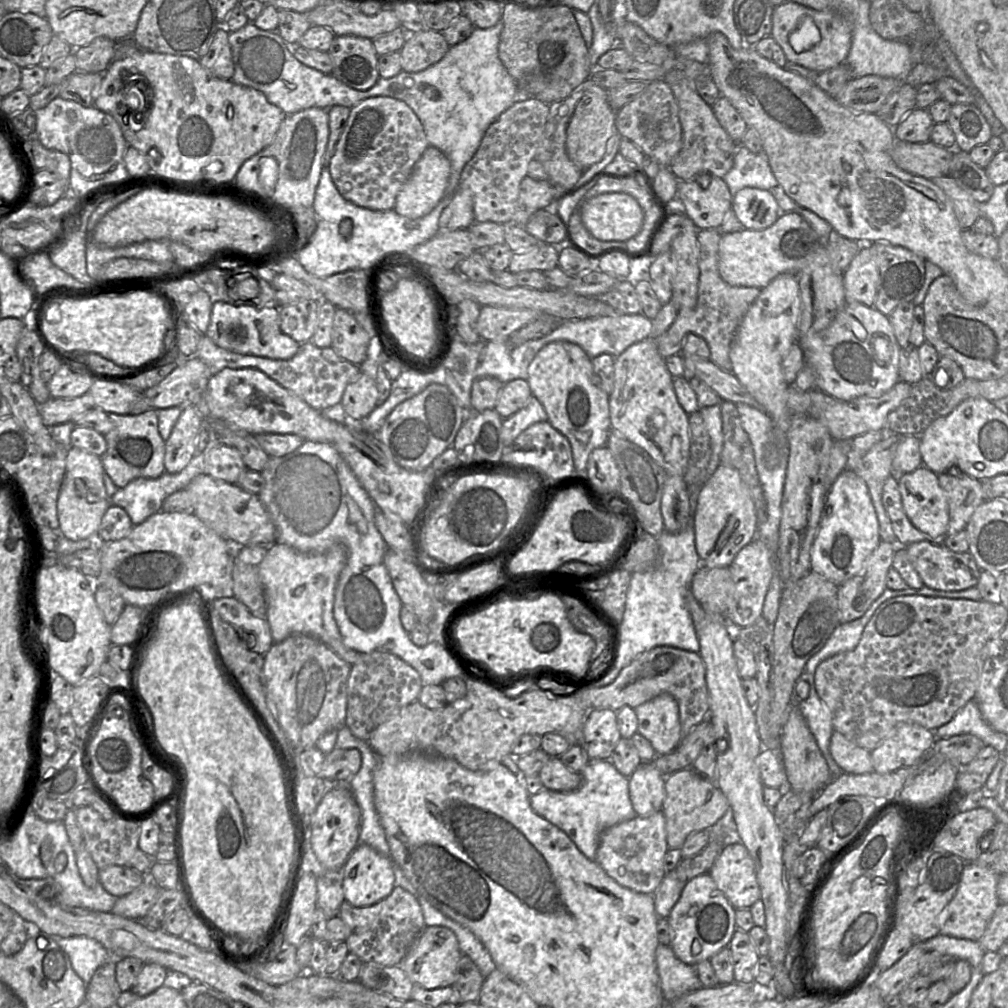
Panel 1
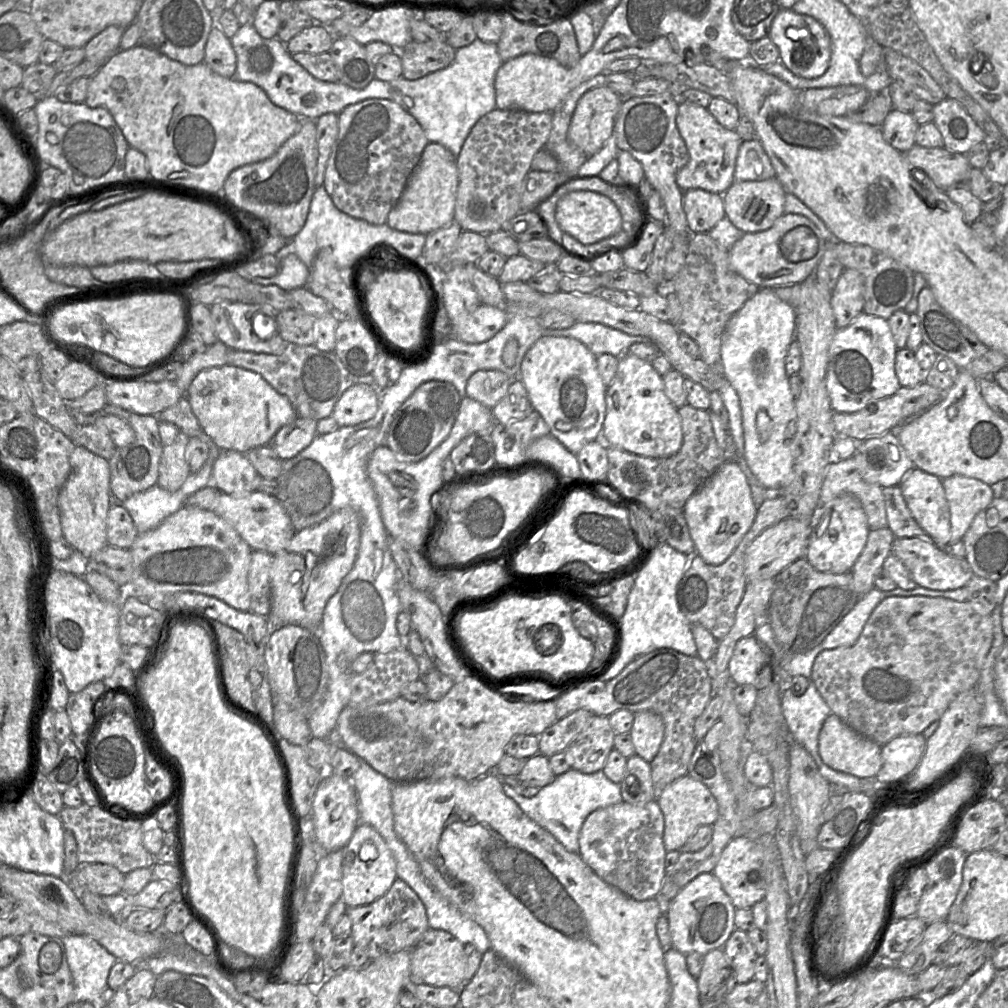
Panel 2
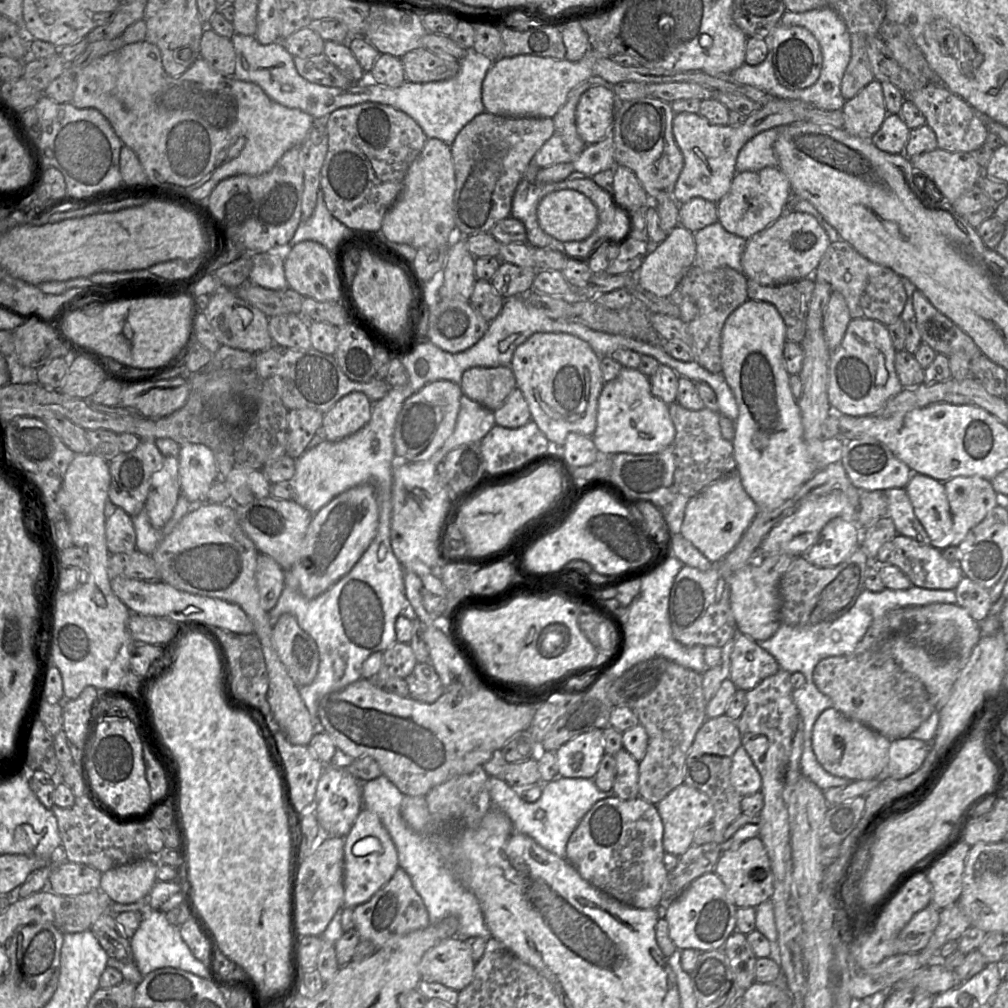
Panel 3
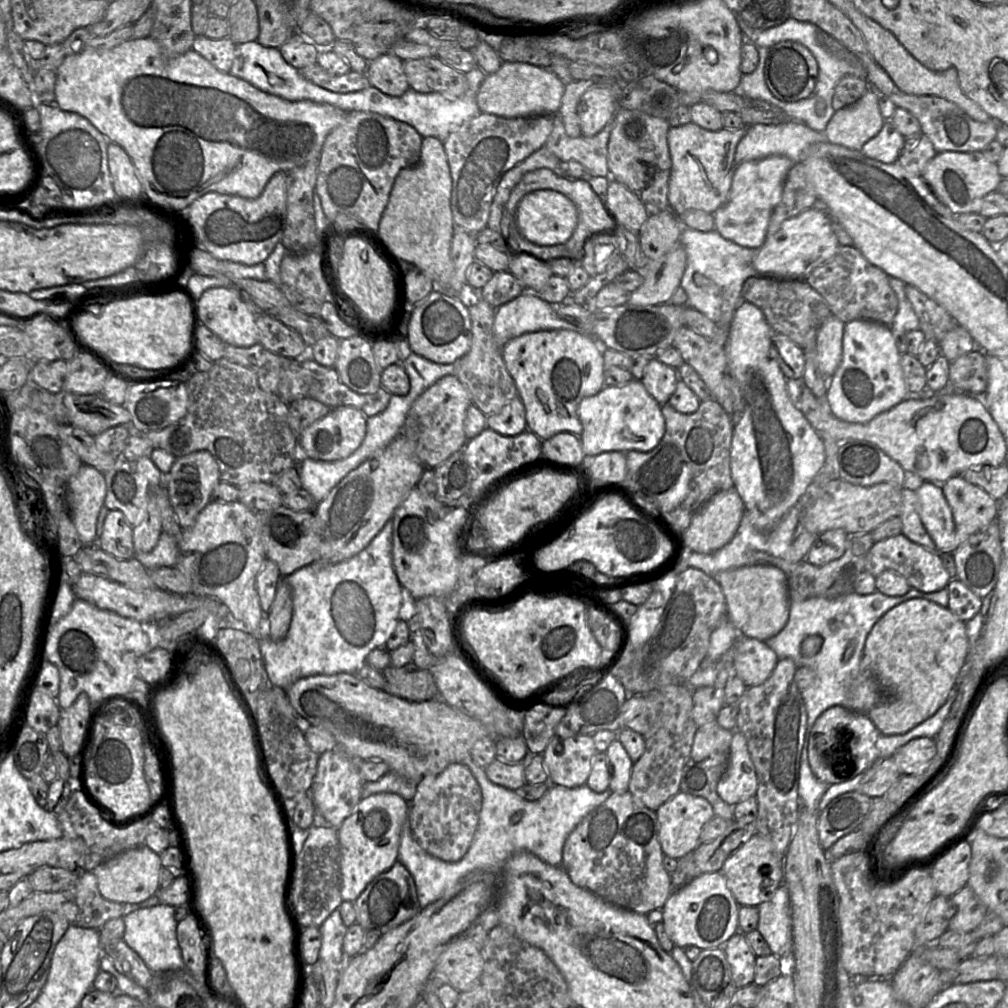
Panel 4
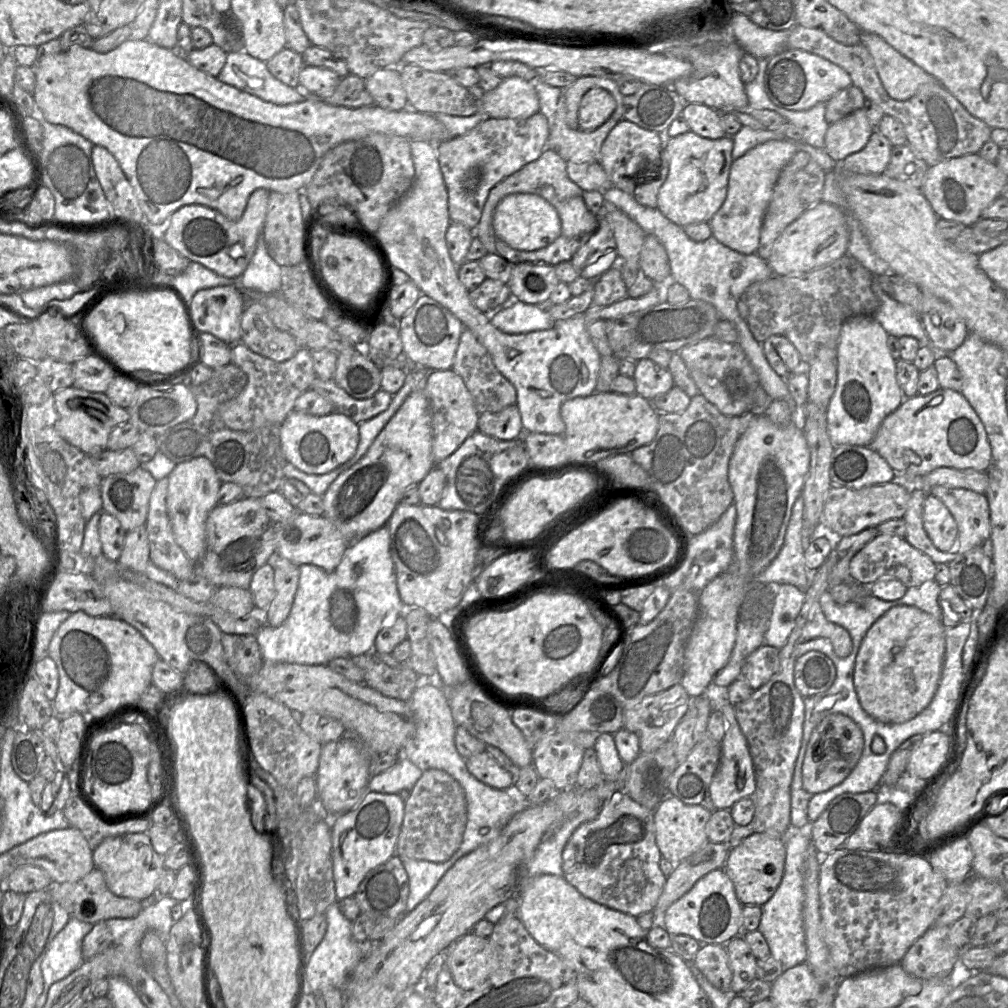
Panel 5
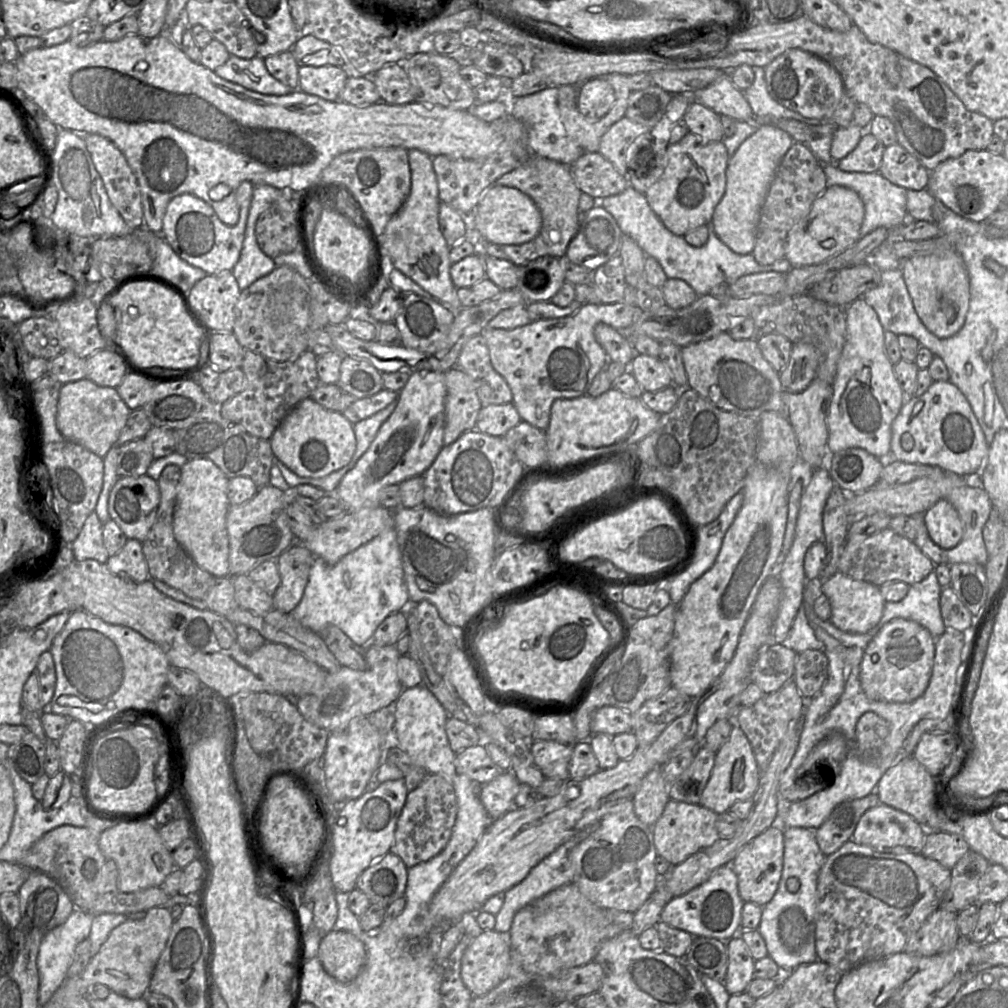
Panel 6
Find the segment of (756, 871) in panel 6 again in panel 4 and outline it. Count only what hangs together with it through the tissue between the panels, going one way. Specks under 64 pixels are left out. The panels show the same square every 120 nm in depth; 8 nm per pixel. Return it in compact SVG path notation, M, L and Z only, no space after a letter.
M752 831L748 839L724 862L721 873L739 906L758 907L771 900L784 881L784 857L779 856L769 841Z

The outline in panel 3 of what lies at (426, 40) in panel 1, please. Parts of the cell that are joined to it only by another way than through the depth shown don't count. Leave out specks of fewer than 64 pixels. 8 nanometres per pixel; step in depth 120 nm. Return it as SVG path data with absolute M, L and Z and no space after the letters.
M425 47L407 52L400 60L405 81L413 83L449 80L458 74L461 61L453 57L437 56Z

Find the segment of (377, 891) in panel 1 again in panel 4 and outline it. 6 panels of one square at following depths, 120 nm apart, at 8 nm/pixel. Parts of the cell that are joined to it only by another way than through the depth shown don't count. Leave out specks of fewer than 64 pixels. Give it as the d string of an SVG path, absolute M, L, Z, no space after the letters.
M378 793L372 794L370 796L364 797L360 800L358 805L355 807L355 811L348 816L343 823L337 828L338 839L339 839L339 849L340 849L340 874L341 874L341 883L340 883L340 891L341 897L343 901L355 902L360 894L364 891L367 885L379 874L389 870L396 861L398 861L398 851L400 845L400 838L403 824L405 823L407 817L409 815L409 803L395 793Z

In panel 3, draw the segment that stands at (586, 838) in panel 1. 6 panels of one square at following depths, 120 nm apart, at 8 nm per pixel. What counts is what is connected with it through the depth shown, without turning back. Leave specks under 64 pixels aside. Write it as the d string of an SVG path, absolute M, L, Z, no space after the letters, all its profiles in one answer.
M495 776L489 777L488 791L491 799L491 807L502 810L510 818L512 824L519 832L530 836L540 846L560 858L565 858L567 842L584 815L597 801L614 796L612 791L603 792L598 789L593 779L566 778L561 776L543 784L540 798L533 803L522 800L513 787L509 786L502 778Z

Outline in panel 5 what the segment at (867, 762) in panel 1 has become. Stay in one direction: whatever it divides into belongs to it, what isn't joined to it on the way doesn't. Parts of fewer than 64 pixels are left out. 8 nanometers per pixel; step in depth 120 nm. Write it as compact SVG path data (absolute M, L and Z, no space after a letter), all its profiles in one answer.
M831 714L814 729L802 764L803 788L811 795L828 791L843 782L858 763L864 747L860 727L848 716Z

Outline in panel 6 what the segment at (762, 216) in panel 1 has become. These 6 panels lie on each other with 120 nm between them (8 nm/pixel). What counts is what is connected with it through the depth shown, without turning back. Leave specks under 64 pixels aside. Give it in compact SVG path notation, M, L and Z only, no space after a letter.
M758 124L757 130L729 158L725 193L715 207L710 227L734 253L739 255L752 253L765 197L782 158L793 143L794 140L788 133L773 124Z

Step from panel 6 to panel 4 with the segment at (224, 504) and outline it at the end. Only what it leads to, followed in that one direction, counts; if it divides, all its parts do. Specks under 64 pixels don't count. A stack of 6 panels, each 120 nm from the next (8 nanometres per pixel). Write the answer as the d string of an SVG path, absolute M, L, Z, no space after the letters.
M199 450L176 458L169 473L164 475L164 486L182 530L194 525L200 511L211 502L212 491L220 481L219 466L209 451Z

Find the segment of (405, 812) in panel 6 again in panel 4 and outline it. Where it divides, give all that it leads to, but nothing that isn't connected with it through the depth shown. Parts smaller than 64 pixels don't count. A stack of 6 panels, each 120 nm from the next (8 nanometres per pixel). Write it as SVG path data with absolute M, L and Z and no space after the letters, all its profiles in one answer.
M461 763L448 765L441 773L423 777L409 802L409 824L420 847L445 862L457 862L467 852L478 826L481 788L470 769Z

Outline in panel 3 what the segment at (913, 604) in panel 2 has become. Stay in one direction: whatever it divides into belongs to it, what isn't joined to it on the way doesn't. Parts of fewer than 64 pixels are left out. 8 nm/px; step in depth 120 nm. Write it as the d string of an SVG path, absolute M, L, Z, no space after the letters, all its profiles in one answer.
M901 607L888 611L885 615L875 619L872 622L872 624L869 626L862 639L858 642L855 649L851 653L841 656L827 657L818 662L813 671L813 681L816 687L821 693L828 696L832 700L833 703L832 707L834 707L844 716L864 723L865 725L869 726L873 730L877 731L878 733L882 734L883 736L889 739L910 737L910 735L915 730L917 730L919 726L924 721L926 721L929 718L929 716L936 710L933 704L931 703L931 697L929 696L923 683L913 674L907 673L904 670L902 670L899 667L899 665L895 662L892 655L892 640L896 636L909 636L909 634L913 633L915 629L916 629L916 607Z

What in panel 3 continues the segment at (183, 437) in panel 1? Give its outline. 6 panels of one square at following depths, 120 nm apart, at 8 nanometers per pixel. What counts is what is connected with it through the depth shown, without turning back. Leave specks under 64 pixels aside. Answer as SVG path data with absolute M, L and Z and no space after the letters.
M164 457L161 467L151 477L144 509L157 530L161 530L171 518L181 494L178 467L178 457Z

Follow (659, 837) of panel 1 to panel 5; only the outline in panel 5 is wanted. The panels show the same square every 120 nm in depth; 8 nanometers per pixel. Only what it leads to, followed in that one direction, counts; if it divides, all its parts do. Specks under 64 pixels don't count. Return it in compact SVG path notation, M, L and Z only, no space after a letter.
M618 789L605 800L596 818L571 835L562 853L563 876L584 897L637 917L653 911L663 892L667 877L660 870L660 859L653 811Z

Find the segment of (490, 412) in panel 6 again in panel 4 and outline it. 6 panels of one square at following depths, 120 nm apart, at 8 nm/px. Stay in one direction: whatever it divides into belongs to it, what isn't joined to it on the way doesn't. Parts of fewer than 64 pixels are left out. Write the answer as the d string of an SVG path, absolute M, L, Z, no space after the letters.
M517 395L500 410L487 416L486 426L504 436L515 436L527 429L525 407Z

